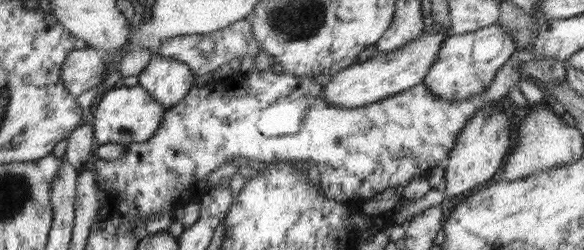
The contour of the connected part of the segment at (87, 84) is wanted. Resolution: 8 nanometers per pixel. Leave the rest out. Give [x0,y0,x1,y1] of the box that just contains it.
[61,47,106,98]

